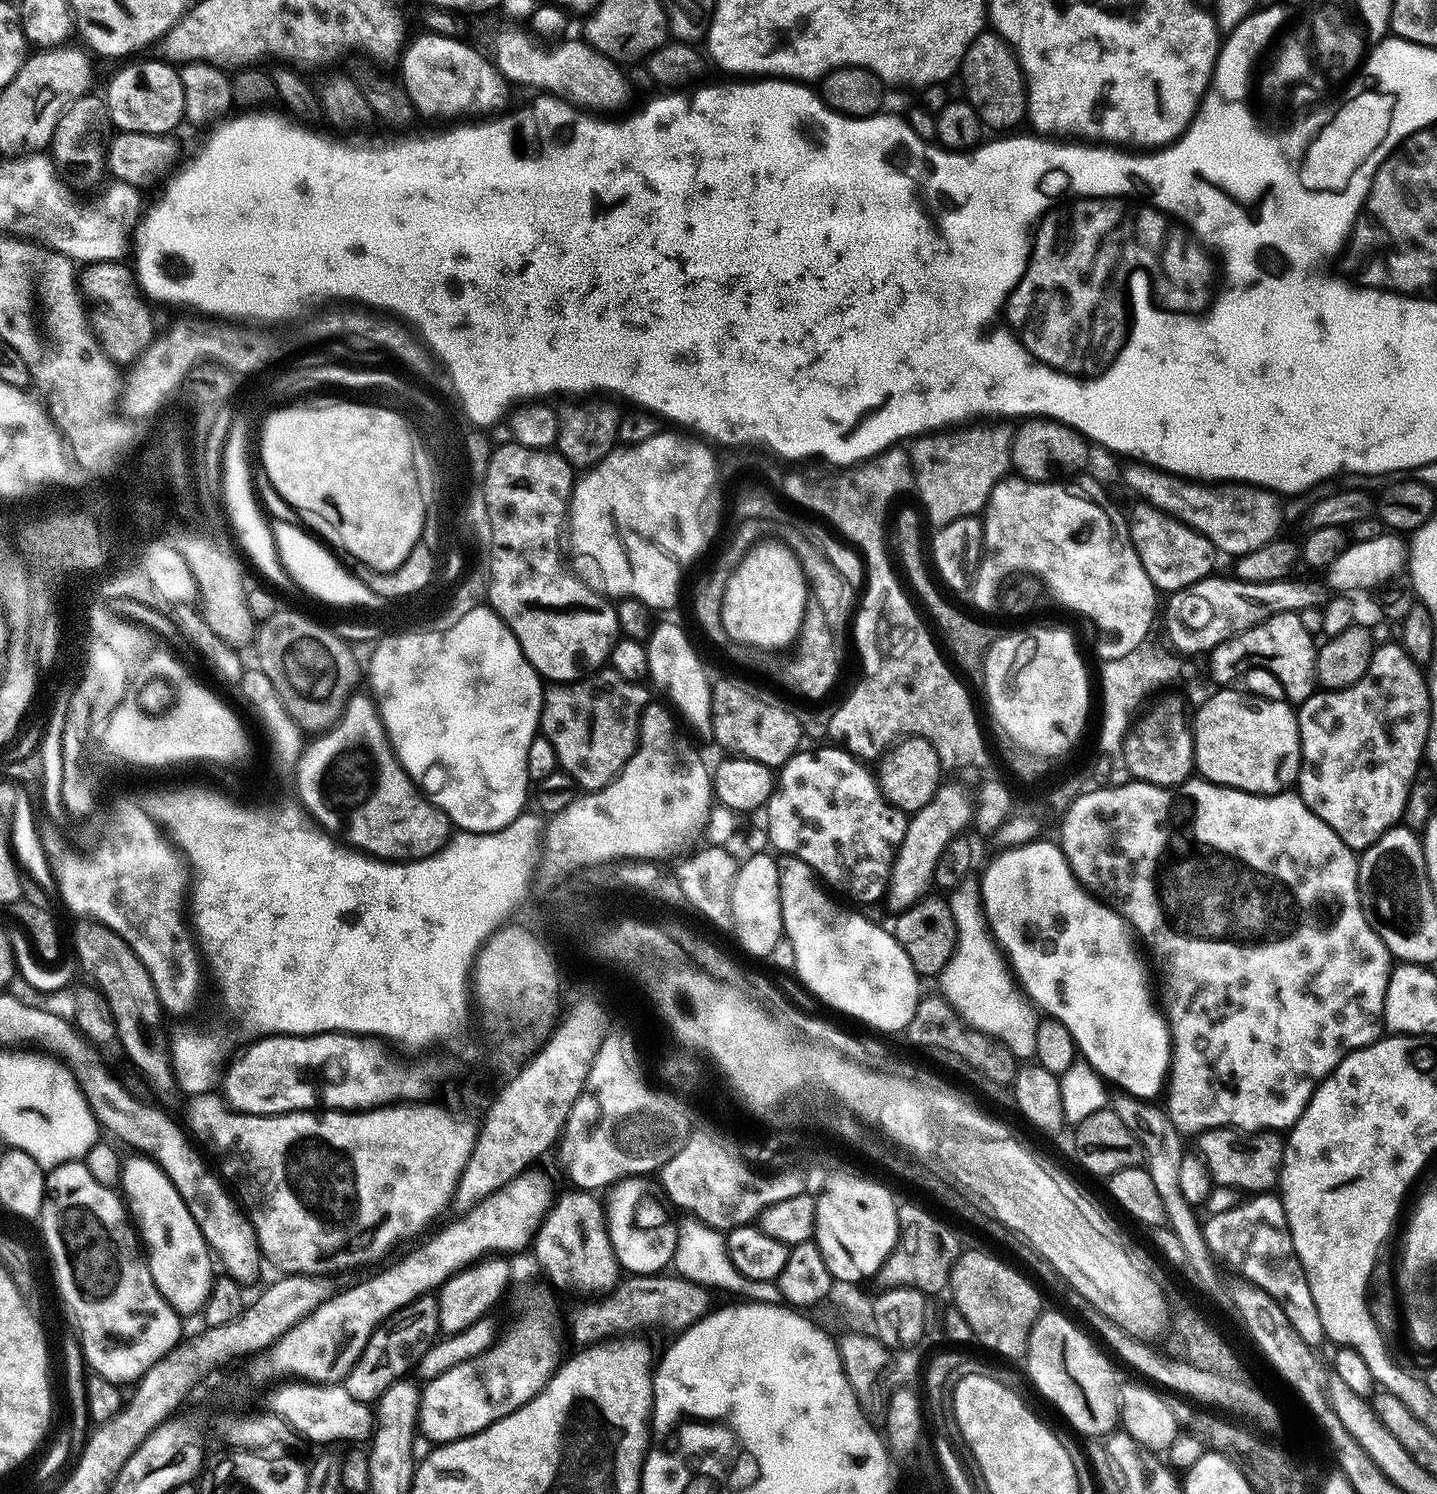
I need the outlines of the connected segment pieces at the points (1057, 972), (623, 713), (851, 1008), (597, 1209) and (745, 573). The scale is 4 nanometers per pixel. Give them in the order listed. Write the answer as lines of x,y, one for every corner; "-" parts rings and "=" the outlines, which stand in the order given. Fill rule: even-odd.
1044,839
1003,849
989,862
984,877
978,880
984,915
1021,989
1033,1005
1070,1030
1079,1055
1109,1085
1117,1084
1119,1091
1151,1101
1165,1087
1172,1060
1172,1040
1163,1011
1152,1005
1154,992
1148,989
1149,969
1146,964
1144,969
1136,953
1137,945
1128,921
1115,908
1086,891
1070,870
1059,843
1052,841
1051,844
=
597,670
584,677
583,680
573,680
571,682
556,682
551,685
544,693
544,708
540,712
539,731
550,742
550,746
554,746
554,754
556,755
556,763
566,773
576,781
577,785
584,790
595,790
597,788
605,788
614,777
623,770
626,762
634,754
636,742
640,739
640,716
644,712
644,707
650,702
650,696
644,689
643,683
635,680
627,680
622,678
616,672
611,670
=
781,853
776,865
779,874
779,896
782,906
785,937
792,942
795,954
795,975
824,1004
882,1032
905,1031
913,1021
922,999
920,977
895,935
868,920
864,915
842,908
808,863
794,855
=
571,1191
555,1199
536,1231
536,1260
552,1279
553,1289
561,1288
564,1292
586,1296
582,1298
601,1298
616,1289
622,1279
622,1269
608,1237
601,1201
596,1201
591,1191
=
772,538
765,544
763,542
753,544
745,551
740,564
731,571
731,576
726,582
725,598
722,599
722,624
725,626
729,641
738,641
767,650
782,648
797,637
809,603
809,585
805,580
805,572
799,558
792,552
791,547
779,539

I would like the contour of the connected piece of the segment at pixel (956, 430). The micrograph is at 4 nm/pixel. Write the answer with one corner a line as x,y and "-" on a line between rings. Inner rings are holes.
1002,423
1006,424
980,424
977,428
956,426
951,429
953,432
936,430
911,441
914,492
920,495
919,507
933,529
958,522
958,518
983,513
994,486
1009,475
1014,428
1008,425
1011,423

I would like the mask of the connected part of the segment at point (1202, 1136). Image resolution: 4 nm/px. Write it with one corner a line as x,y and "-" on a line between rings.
1230,1127
1208,1128
1199,1133
1198,1140
1198,1155
1217,1185
1236,1188
1246,1194
1264,1194
1277,1187
1286,1143
1279,1131
1261,1130
1245,1134

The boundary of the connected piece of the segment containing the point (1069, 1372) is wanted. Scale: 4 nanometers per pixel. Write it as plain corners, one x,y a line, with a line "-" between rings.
1041,1311
1028,1339
1028,1376
1032,1379
1033,1386
1082,1435
1104,1438
1117,1427
1121,1408
1116,1372
1112,1369
1111,1362
1096,1349
1097,1341
1076,1320
1075,1322
1067,1320
1060,1312

